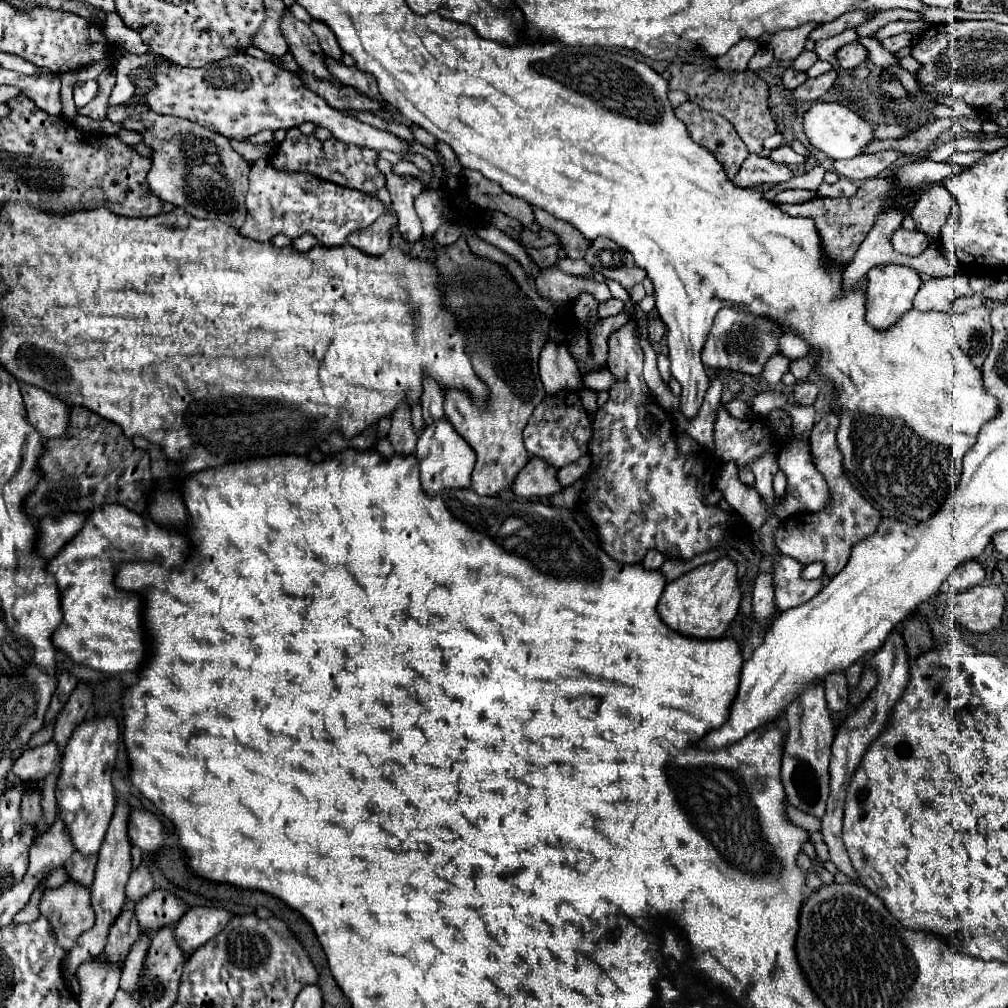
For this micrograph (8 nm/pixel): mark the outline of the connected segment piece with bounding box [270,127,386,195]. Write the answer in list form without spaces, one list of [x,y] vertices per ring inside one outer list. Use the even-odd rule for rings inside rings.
[[[292,127],[286,131],[284,141],[278,145],[278,151],[270,159],[270,163],[276,171],[310,173],[310,175],[316,175],[324,181],[338,183],[342,187],[350,187],[350,189],[358,189],[362,193],[374,195],[386,183],[384,175],[376,169],[376,159],[378,159],[378,153],[372,149],[358,147],[358,145],[346,145],[346,143],[340,143],[338,139],[320,141],[314,135],[306,137],[300,133],[298,127]]]

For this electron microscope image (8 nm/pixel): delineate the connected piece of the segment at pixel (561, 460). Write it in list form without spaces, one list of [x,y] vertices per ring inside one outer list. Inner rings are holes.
[[[550,399],[542,401],[534,409],[534,415],[524,429],[524,445],[528,453],[538,459],[544,459],[546,463],[550,463],[556,469],[566,467],[568,463],[574,463],[576,459],[588,455],[588,443],[592,439],[592,427],[590,427],[592,421],[590,421],[586,407],[580,401],[572,405],[564,405],[562,411],[556,411],[560,407],[562,403],[554,403]]]

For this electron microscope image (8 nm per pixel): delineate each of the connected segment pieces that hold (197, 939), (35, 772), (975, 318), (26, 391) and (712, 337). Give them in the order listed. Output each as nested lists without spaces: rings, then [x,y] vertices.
[[[192,907],[184,913],[174,929],[180,949],[190,955],[210,939],[214,939],[232,919],[232,913],[220,907]]]
[[[48,741],[46,745],[40,745],[40,747],[34,747],[34,749],[28,749],[24,751],[12,765],[12,771],[22,779],[22,781],[42,781],[46,779],[48,775],[60,775],[62,767],[60,767],[60,761],[62,761],[62,753],[58,749],[58,745],[54,741]]]
[[[980,305],[966,313],[954,315],[954,323],[962,351],[972,359],[976,367],[982,367],[992,347],[990,309],[986,305]]]
[[[20,383],[20,389],[28,411],[28,421],[38,429],[42,437],[60,437],[68,429],[68,403],[28,383]]]
[[[730,307],[720,309],[714,325],[706,337],[702,363],[712,369],[730,369],[760,377],[764,371],[764,363],[778,353],[778,339],[784,333],[784,327],[776,323],[776,319],[766,315],[748,315],[748,311],[734,311]]]

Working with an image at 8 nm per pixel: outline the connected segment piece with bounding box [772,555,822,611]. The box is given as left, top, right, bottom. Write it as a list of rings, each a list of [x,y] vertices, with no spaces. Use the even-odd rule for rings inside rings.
[[[780,555],[780,559],[776,563],[772,563],[772,567],[774,567],[776,607],[780,611],[786,611],[800,603],[806,603],[822,589],[820,579],[808,581],[802,577],[804,565],[796,563],[796,559],[792,559],[792,557]]]

